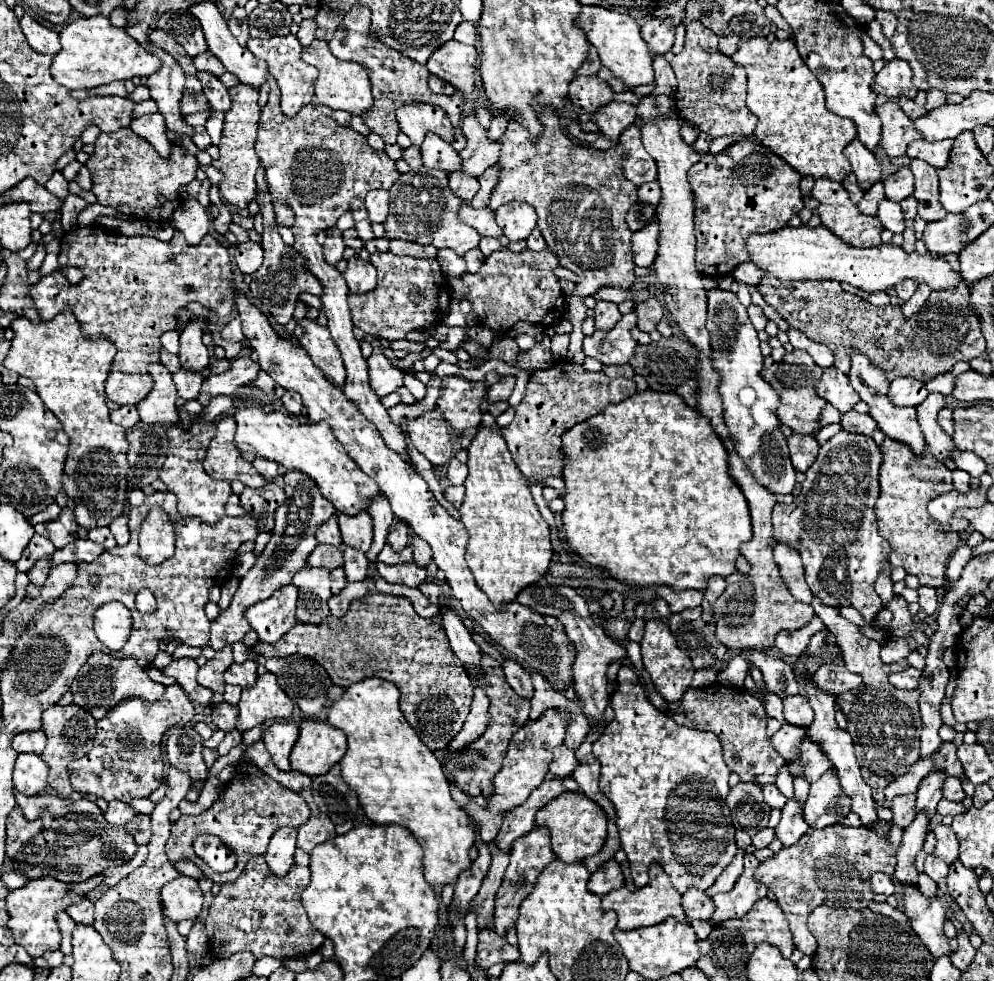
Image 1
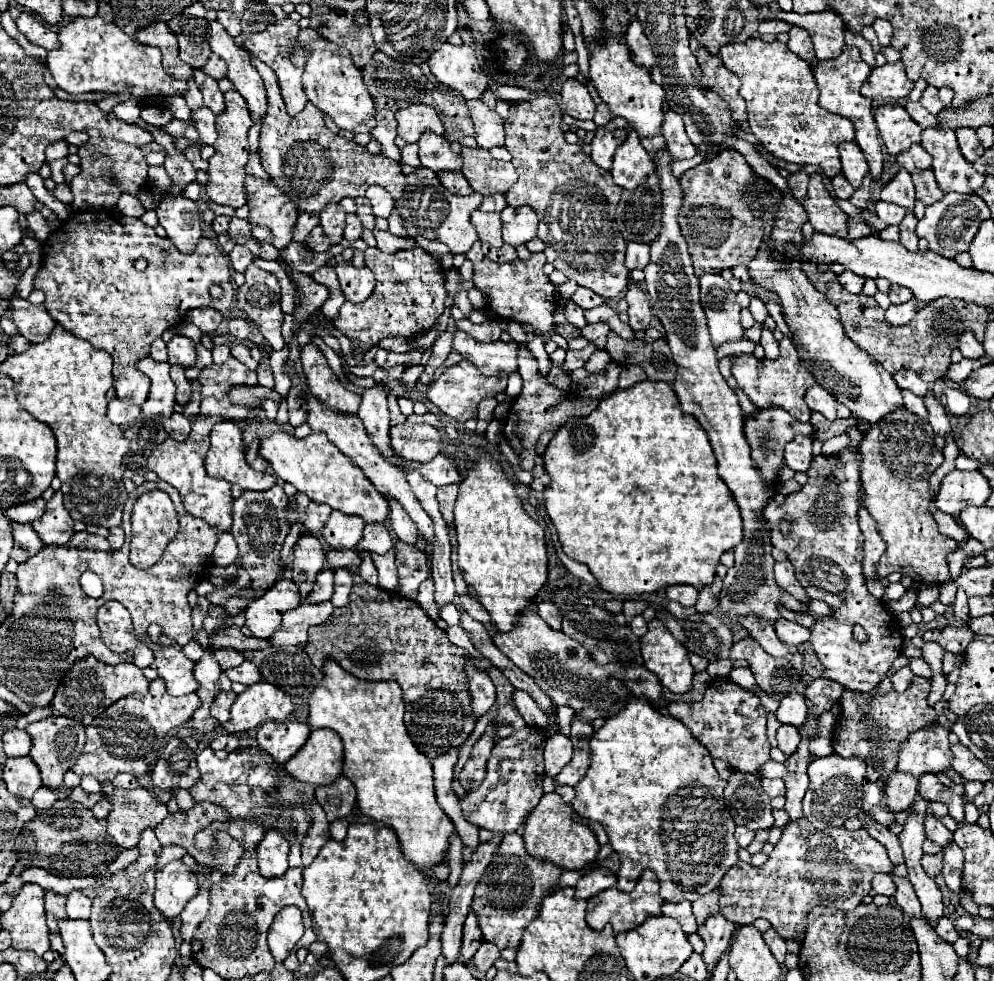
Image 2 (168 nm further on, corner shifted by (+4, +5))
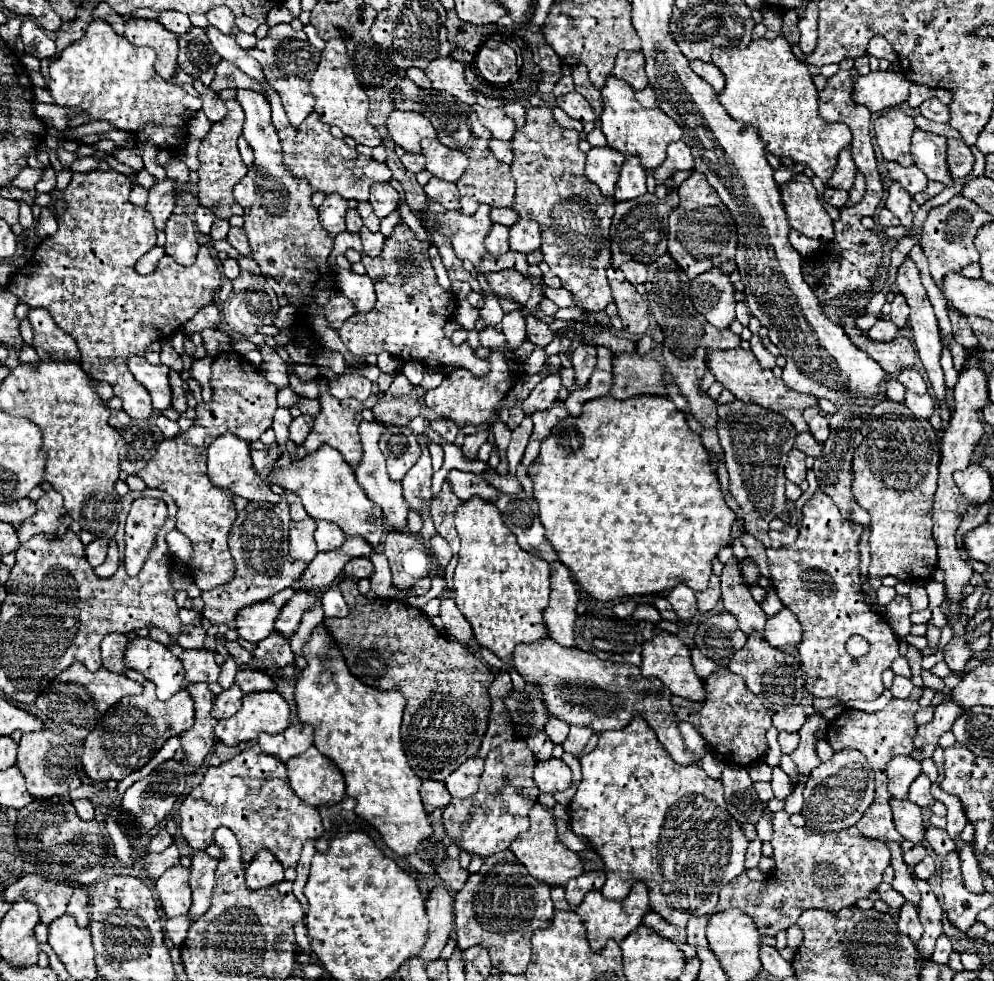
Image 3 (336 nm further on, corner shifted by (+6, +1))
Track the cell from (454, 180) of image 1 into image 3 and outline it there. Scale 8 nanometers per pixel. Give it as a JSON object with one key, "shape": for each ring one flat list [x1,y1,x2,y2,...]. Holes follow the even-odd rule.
{"shape":[[431,178,425,184,425,194,429,200,443,204,449,210,457,210,459,208,459,192,457,192,457,184,449,184,443,182,439,178]]}

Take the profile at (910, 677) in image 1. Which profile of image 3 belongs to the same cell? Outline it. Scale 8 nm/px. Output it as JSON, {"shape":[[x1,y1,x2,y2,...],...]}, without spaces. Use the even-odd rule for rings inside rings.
{"shape":[[895,676,893,678,893,686,891,686,891,692,895,698,907,698,913,690,913,682,909,678,903,678,903,676]]}

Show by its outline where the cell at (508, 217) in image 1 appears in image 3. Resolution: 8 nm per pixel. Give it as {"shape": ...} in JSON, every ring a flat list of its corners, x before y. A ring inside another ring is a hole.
{"shape":[[517,220,509,228,509,246,511,250,529,254,541,246,541,230,535,220]]}

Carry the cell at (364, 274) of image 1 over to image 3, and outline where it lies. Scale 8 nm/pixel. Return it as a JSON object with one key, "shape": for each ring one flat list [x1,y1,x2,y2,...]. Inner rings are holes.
{"shape":[[339,270,337,286,349,300,353,300,357,312,369,312,373,308,375,290,373,280,367,274,359,276,353,270]]}

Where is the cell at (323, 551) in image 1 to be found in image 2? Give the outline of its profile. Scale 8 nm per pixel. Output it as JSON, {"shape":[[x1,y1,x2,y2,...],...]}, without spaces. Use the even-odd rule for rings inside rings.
{"shape":[[329,550,327,560,335,568,359,568,361,564,361,556,357,550]]}

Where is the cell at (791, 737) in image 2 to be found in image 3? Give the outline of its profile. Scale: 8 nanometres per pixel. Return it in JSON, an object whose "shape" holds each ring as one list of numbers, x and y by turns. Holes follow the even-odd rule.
{"shape":[[779,732,779,744,781,744,783,754,791,754,799,744,799,734,797,732,795,734,793,732]]}

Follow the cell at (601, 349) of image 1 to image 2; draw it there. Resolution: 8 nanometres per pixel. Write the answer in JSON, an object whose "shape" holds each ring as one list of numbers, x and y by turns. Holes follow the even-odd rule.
{"shape":[[589,344,587,348,583,348,583,350,567,350,567,358,565,358,565,362,563,362,563,374,571,374,573,370,577,370,577,368,583,368,583,364,587,362,587,358,591,356,595,352,595,348,593,348,593,344]]}

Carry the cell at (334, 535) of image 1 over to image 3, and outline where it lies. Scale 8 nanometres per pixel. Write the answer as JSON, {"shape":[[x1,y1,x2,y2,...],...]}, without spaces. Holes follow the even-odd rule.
{"shape":[[287,492,287,494,285,494,285,498,287,498,289,506,291,506,291,518,293,518,293,520,305,520,305,518,309,518,309,514,305,512,305,508,303,508,301,500,299,500,295,494]]}

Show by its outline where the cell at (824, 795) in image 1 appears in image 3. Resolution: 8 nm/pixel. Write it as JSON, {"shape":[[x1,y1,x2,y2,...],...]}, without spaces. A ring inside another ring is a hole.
{"shape":[[841,750,833,758,817,766,803,790,803,818,809,828,819,832,833,832,855,826,863,812,873,802,873,776,867,758,859,750]]}

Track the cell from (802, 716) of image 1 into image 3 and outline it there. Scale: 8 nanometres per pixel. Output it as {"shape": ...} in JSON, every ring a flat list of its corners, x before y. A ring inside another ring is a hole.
{"shape":[[787,706,779,712,773,714,773,726,777,730,785,730,785,732,797,732,801,728,801,724,805,722,805,708,803,706]]}

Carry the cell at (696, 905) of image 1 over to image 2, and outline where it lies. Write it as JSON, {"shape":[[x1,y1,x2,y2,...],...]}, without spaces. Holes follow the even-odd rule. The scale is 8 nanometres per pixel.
{"shape":[[679,902,679,904,663,904,661,908,663,916,675,918,685,934,693,934,697,932,697,924,695,924,695,916,691,912,691,904,689,902]]}

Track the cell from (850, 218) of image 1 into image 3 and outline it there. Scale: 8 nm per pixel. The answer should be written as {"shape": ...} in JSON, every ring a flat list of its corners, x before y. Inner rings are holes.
{"shape":[[801,174,795,182,783,184,781,198,791,228,819,240,821,244,829,244,835,238,833,220,821,206,811,178]]}

